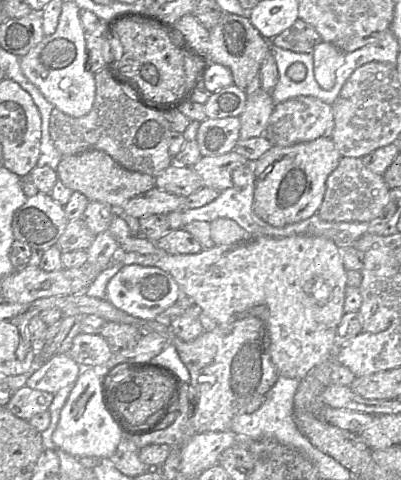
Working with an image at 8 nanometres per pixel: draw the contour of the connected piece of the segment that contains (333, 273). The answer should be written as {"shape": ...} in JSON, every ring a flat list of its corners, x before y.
{"shape":[[300,235,284,238,259,236,233,244,214,245,195,254,169,254,165,251,139,254,120,249,111,263,152,266,168,272,177,282,181,295,190,298,217,325,249,316,260,318,270,336,271,361,281,376,301,380,322,361,332,355,335,359,335,336,344,315,347,270,342,250,330,239]]}

